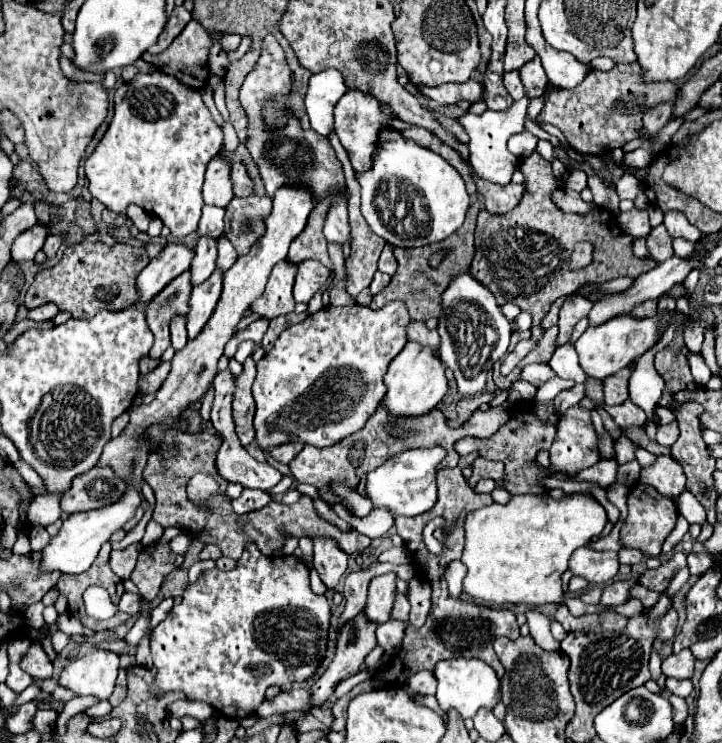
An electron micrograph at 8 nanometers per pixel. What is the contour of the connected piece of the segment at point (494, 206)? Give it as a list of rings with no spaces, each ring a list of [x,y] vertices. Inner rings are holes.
[[[475,177],[477,189],[485,195],[485,209],[489,213],[507,213],[511,211],[523,197],[525,187],[523,185],[515,185],[515,183],[507,183],[507,185],[495,185],[488,181],[481,181]]]

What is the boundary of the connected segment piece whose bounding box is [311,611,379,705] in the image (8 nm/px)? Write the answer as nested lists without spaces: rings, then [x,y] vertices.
[[[365,611],[357,615],[357,619],[349,619],[345,627],[341,627],[337,637],[337,655],[329,669],[315,681],[311,687],[313,705],[321,705],[327,697],[333,695],[333,689],[347,677],[355,675],[361,669],[363,659],[375,649],[375,627],[377,623],[369,623],[365,619]]]

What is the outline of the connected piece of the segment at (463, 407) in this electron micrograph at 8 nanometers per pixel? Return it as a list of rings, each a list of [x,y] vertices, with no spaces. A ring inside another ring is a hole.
[[[484,392],[471,399],[462,399],[458,403],[458,419],[455,421],[447,420],[447,424],[452,427],[459,427],[467,422],[473,412],[482,404],[489,403],[494,398],[493,393]]]

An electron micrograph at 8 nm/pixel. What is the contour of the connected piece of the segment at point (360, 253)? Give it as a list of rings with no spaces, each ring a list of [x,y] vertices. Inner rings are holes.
[[[332,132],[329,135],[329,141],[333,149],[335,149],[335,153],[337,153],[339,161],[343,163],[346,189],[349,189],[349,193],[351,193],[347,199],[347,205],[349,225],[351,225],[351,237],[353,237],[353,243],[351,243],[351,247],[353,247],[353,249],[351,249],[351,257],[347,259],[347,275],[349,275],[349,279],[347,279],[347,293],[355,297],[355,295],[357,295],[361,289],[369,287],[371,295],[374,296],[381,292],[391,281],[391,277],[389,275],[377,271],[377,261],[379,261],[379,255],[381,255],[381,251],[383,251],[383,247],[385,247],[385,239],[381,239],[379,235],[373,235],[373,231],[369,231],[369,225],[365,223],[365,217],[361,215],[361,188],[359,183],[357,183],[357,179],[355,179],[355,171],[353,171],[353,167],[351,167],[351,163],[349,163],[349,157],[347,157],[347,153],[345,153],[345,147],[343,147],[343,145],[340,143],[340,140],[335,132]],[[373,273],[375,273],[374,277]],[[369,283],[371,283],[370,286]]]

